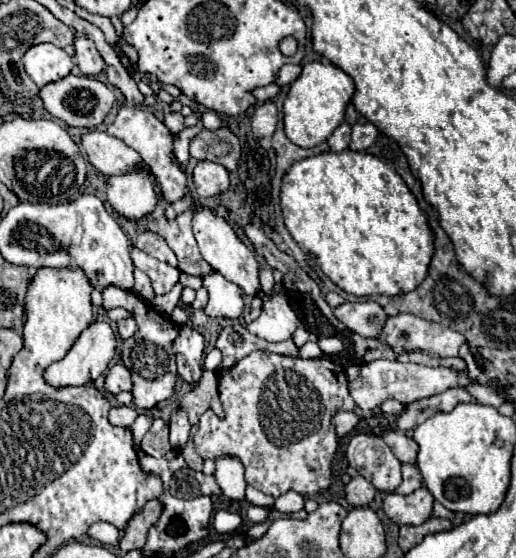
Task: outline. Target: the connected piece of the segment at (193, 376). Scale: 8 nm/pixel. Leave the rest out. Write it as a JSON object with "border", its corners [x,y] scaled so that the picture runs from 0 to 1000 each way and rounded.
{"border":[[[349,588],[349,602],[337,609],[337,634],[341,634],[341,652],[345,652],[345,670],[364,685],[364,688],[384,688],[391,677],[391,638],[395,638],[395,606],[364,588]]]}

